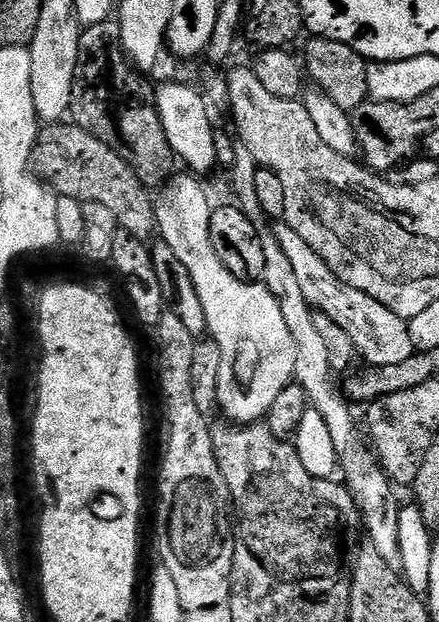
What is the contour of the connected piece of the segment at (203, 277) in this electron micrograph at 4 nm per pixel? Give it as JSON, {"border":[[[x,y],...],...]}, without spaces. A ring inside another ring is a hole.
{"border":[[[173,175],[167,184],[159,189],[155,197],[156,226],[158,236],[163,243],[174,250],[176,260],[190,270],[190,278],[194,278],[194,290],[198,290],[198,298],[202,298],[202,310],[206,310],[206,322],[211,339],[218,342],[224,352],[227,367],[232,367],[232,376],[222,374],[218,380],[218,408],[225,412],[227,419],[241,426],[263,421],[267,417],[274,400],[282,390],[293,383],[296,375],[296,347],[294,338],[290,338],[290,329],[286,326],[286,318],[282,318],[282,310],[270,294],[270,290],[260,282],[249,282],[234,278],[226,266],[218,258],[210,238],[210,218],[214,204],[208,201],[201,182],[195,175]]]}

